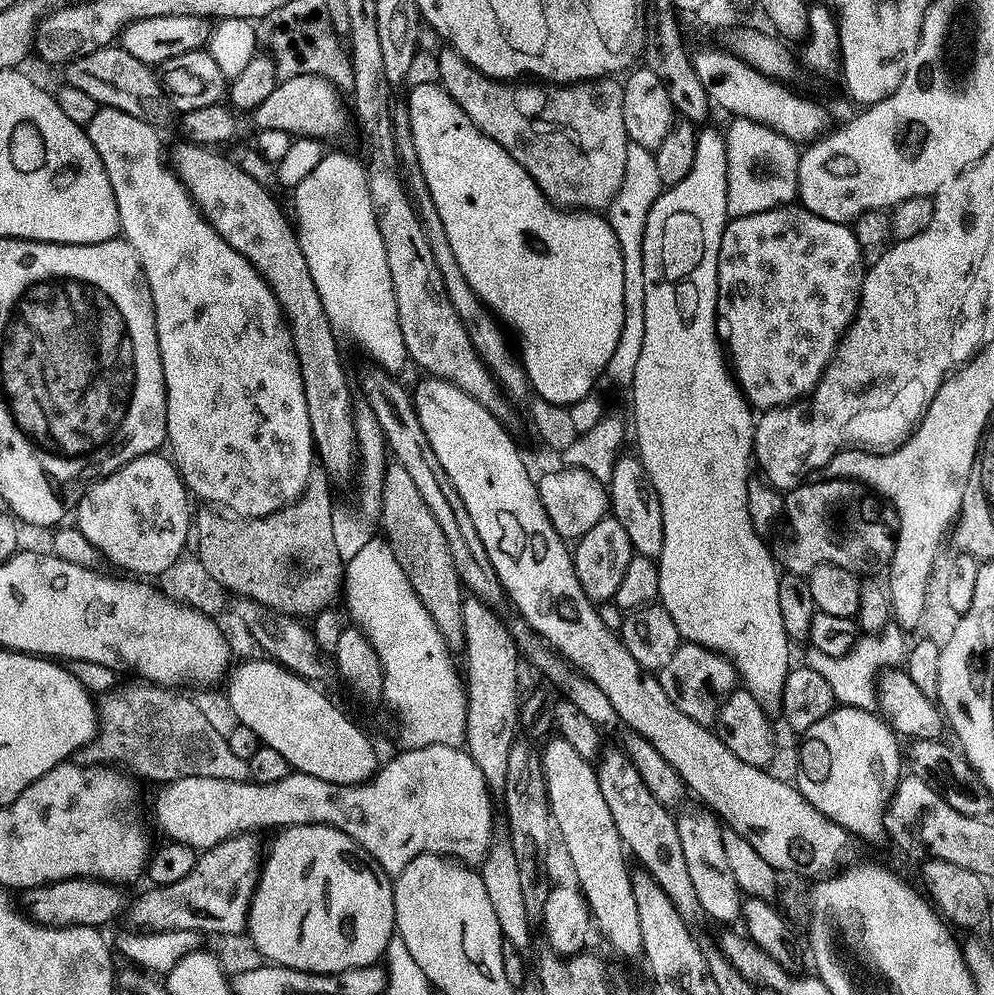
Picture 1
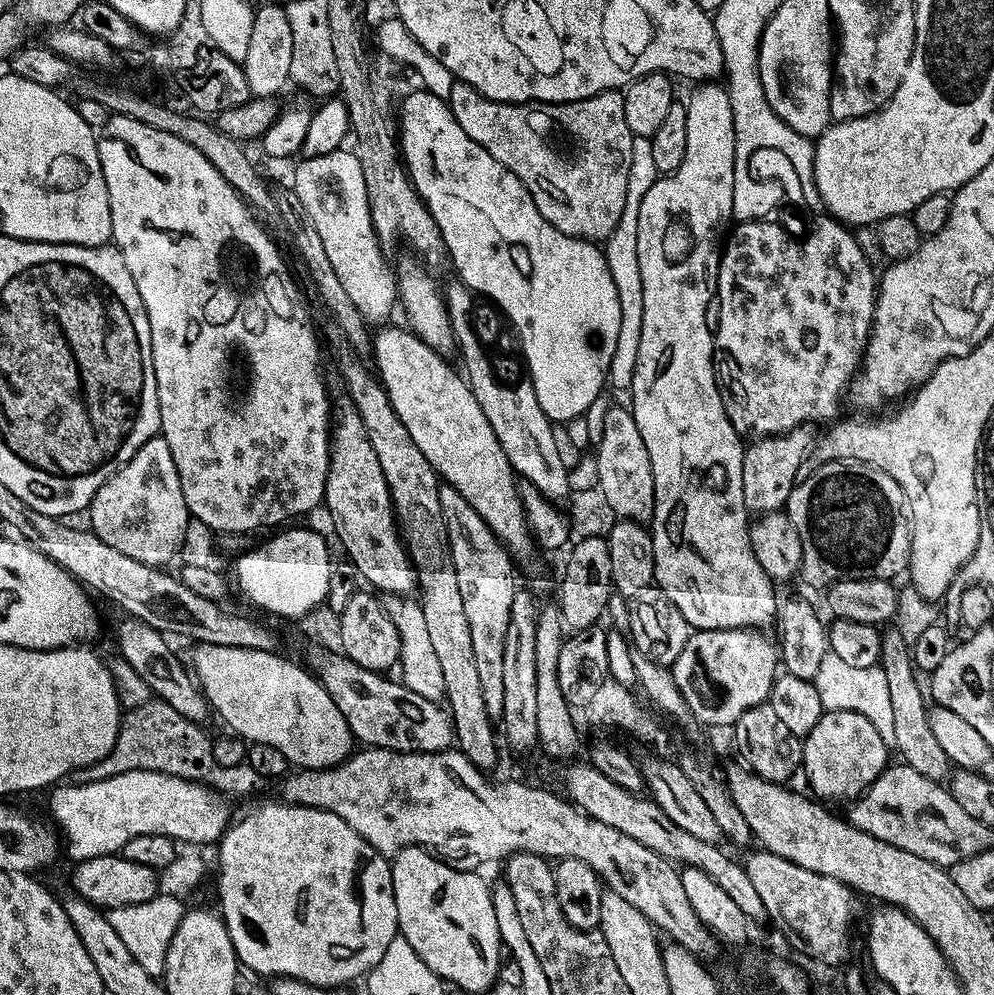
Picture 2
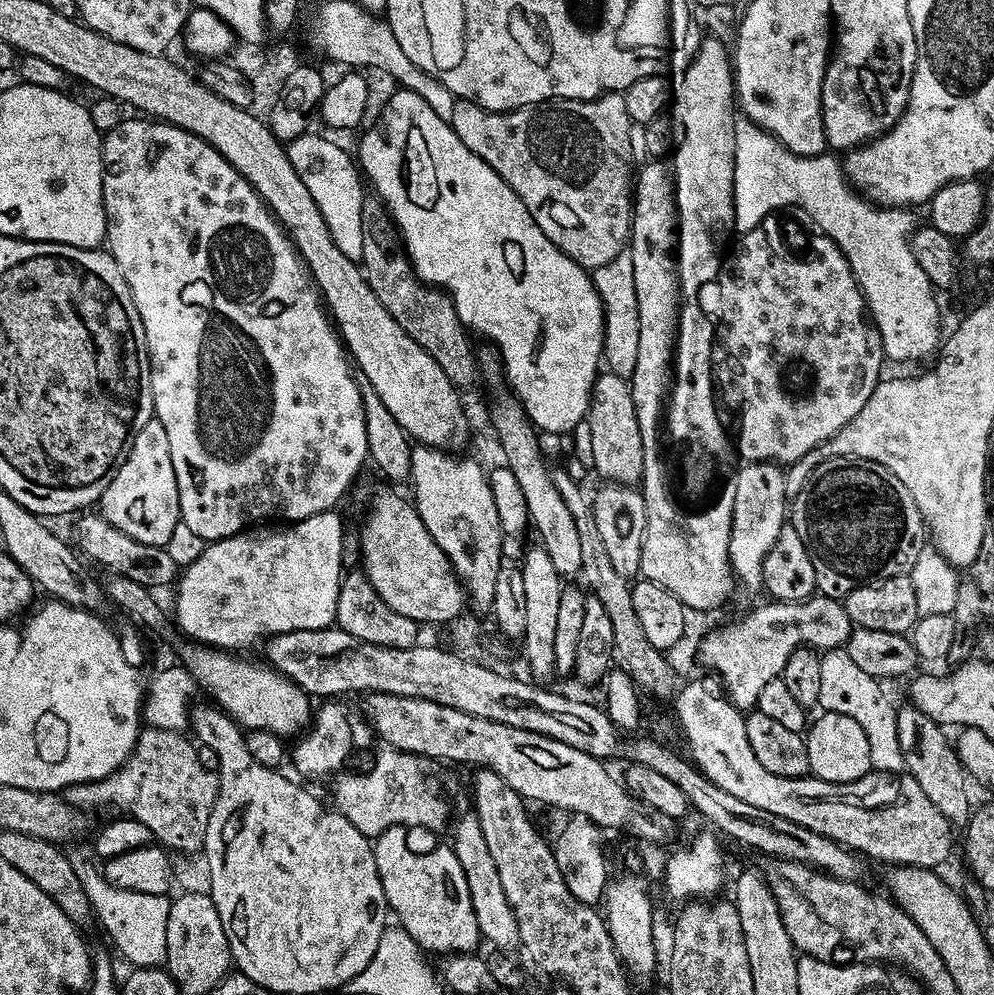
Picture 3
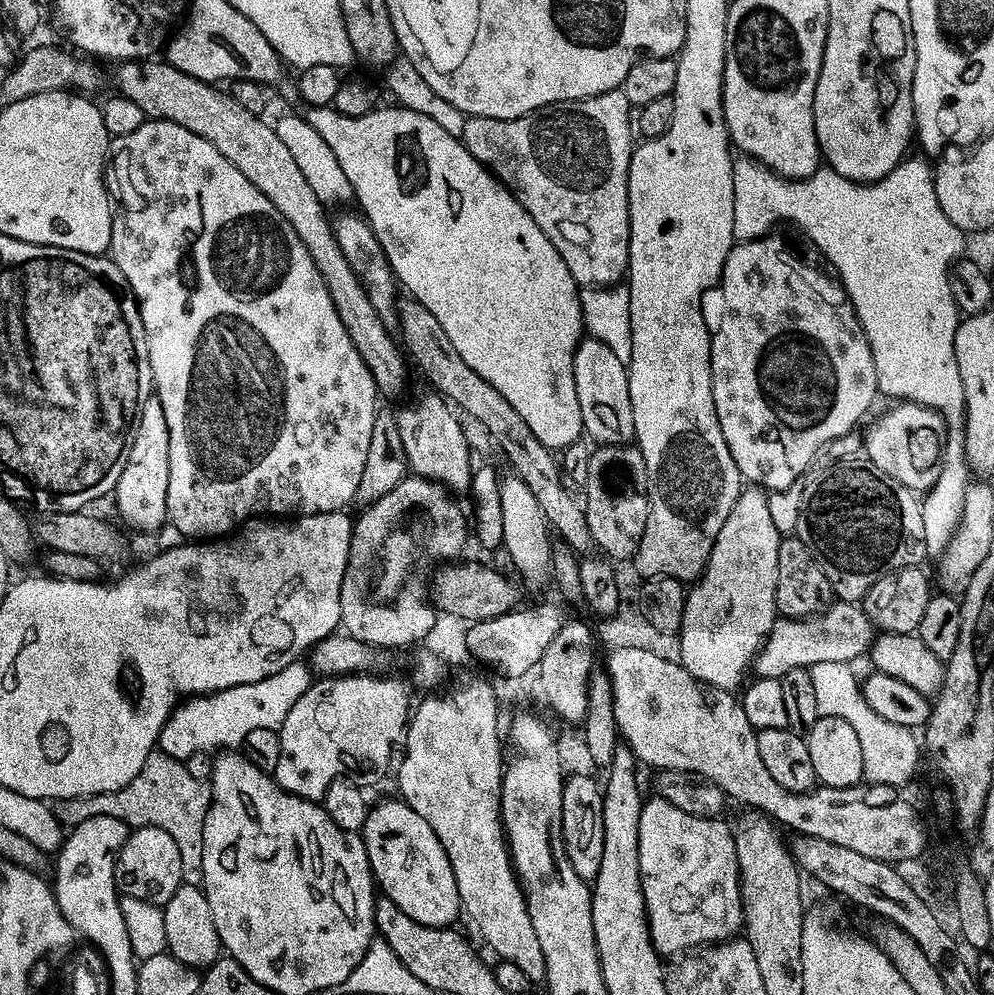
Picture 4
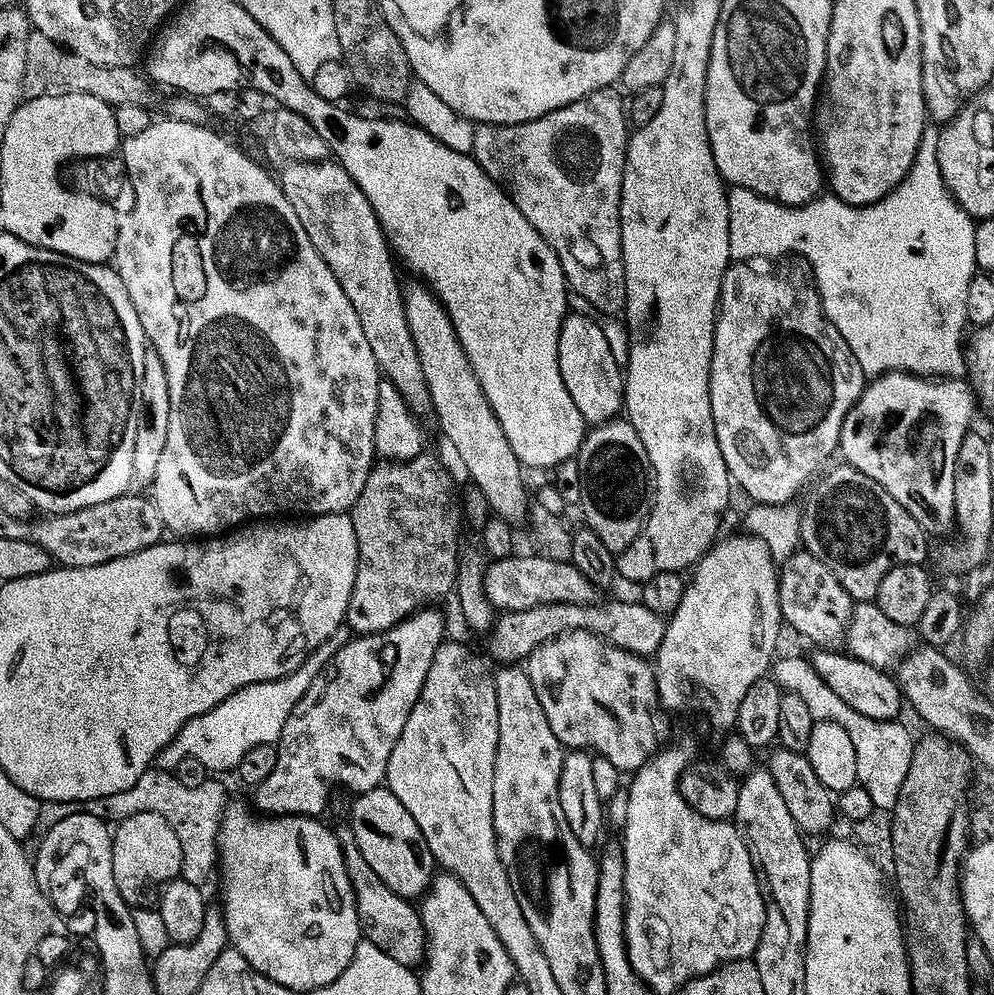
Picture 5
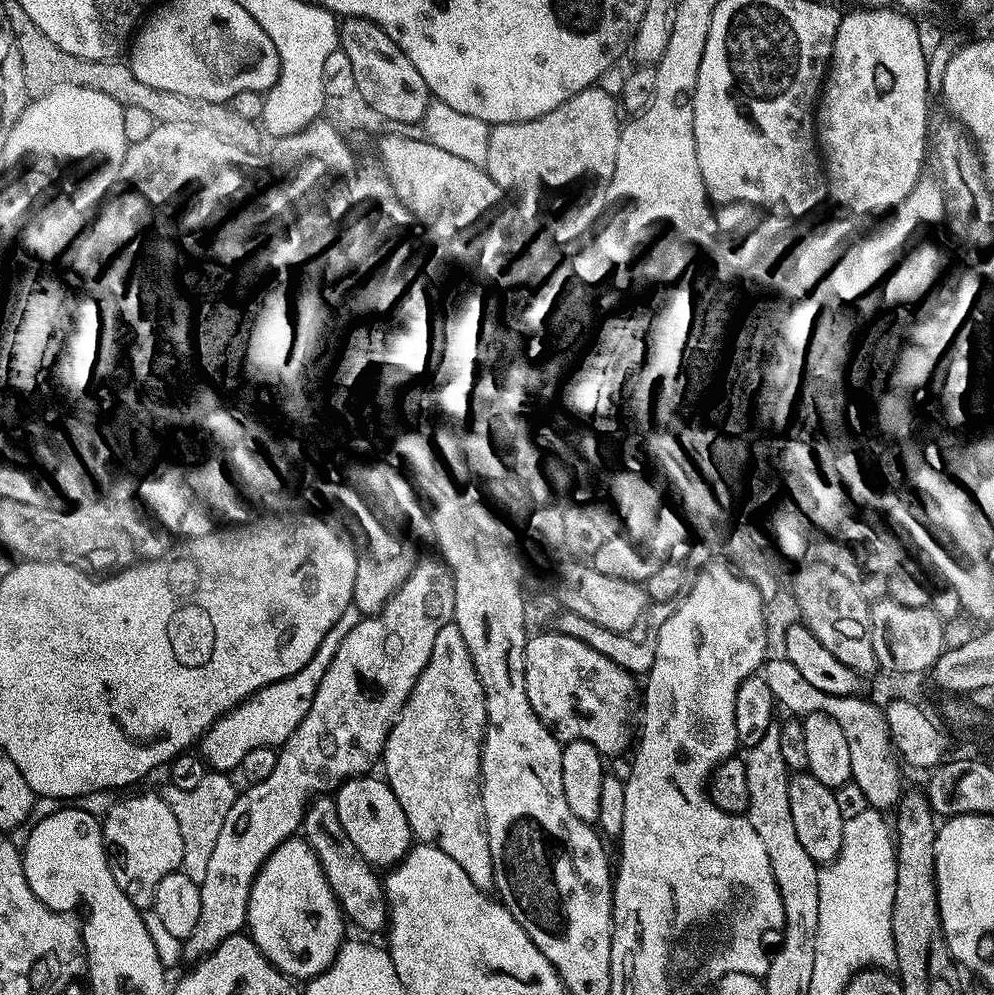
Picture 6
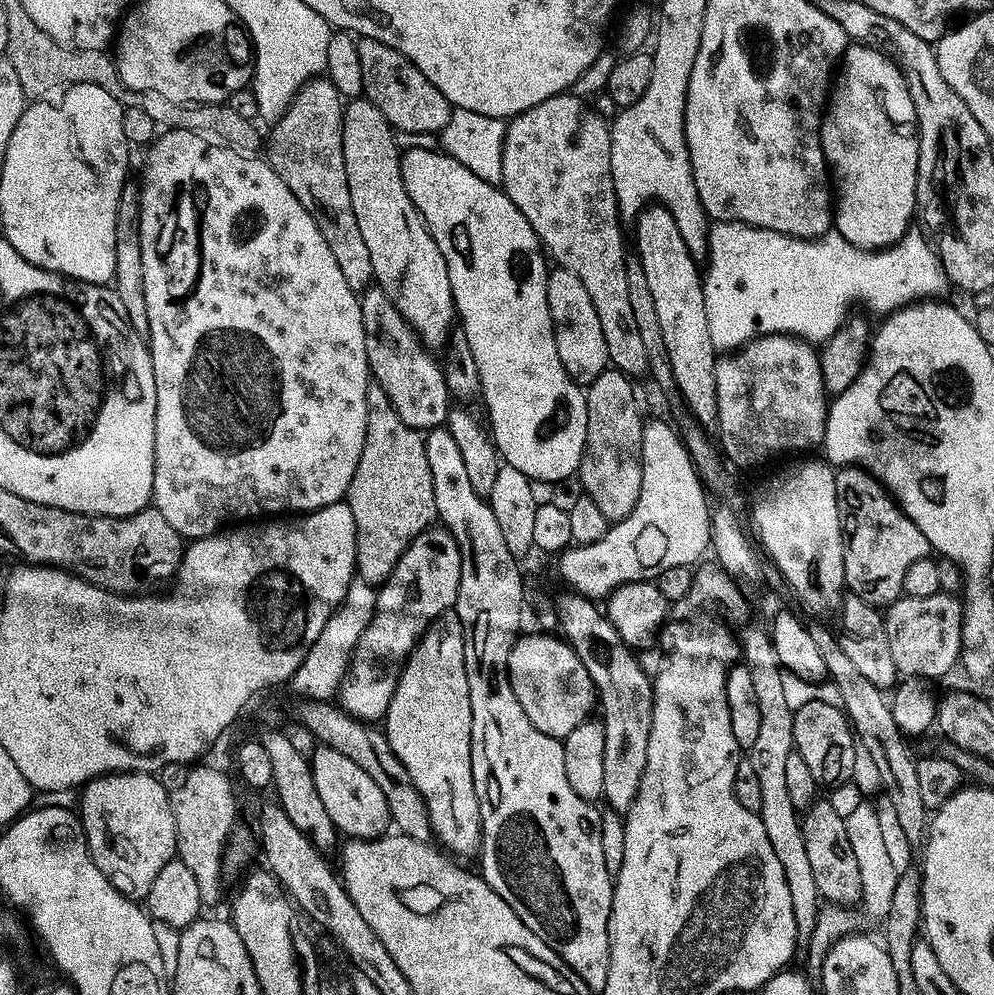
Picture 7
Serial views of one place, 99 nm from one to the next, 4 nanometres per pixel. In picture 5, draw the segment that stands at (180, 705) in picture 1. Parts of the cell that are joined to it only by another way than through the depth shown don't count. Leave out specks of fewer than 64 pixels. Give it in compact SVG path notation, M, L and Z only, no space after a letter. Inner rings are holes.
M153 766L140 775L138 782L134 782L134 786L130 786L130 790L122 790L118 794L110 794L106 798L71 800L70 802L43 801L38 810L35 831L40 834L48 832L57 822L62 822L62 818L79 812L94 814L94 818L105 822L115 821L124 813L130 816L143 812L162 814L162 818L171 820L174 830L181 835L180 845L184 853L182 854L180 876L186 882L204 886L211 876L213 879L214 869L218 864L217 837L220 835L220 817L223 816L226 807L224 788L216 780L219 779L209 778L202 786L191 788L182 786L182 782L178 782L178 778L171 771Z

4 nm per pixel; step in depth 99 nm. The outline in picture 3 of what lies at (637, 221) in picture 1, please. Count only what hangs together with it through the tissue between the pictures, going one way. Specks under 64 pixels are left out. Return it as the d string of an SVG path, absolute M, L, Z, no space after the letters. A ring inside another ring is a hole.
M631 251L619 252L606 266L591 269L592 285L598 290L604 307L604 354L607 371L631 381L634 366L638 366L638 286L634 286L634 258Z

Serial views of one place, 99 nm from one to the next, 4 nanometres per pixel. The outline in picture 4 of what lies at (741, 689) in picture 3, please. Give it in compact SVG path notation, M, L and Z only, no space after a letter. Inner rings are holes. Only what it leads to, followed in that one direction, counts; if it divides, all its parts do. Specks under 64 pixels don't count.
M832 602L819 615L805 619L777 619L764 645L756 653L754 672L757 677L781 677L786 670L810 669L820 662L856 662L871 649L874 625L863 607L856 602Z

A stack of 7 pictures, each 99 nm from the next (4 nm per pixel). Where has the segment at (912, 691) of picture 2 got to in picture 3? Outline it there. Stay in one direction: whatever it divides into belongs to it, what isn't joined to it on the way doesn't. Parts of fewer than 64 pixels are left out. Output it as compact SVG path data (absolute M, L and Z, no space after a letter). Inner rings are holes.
M912 706L901 707L898 712L897 724L899 744L905 756L907 773L918 782L930 802L942 811L944 817L951 821L953 827L967 827L974 808L970 800L970 777L961 764L959 751L952 746L940 724L934 723L929 716Z

